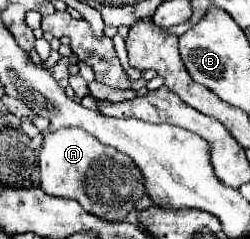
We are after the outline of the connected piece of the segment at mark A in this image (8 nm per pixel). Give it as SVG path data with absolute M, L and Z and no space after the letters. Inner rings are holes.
M59 129L57 133L45 135L45 141L39 151L39 173L41 173L41 189L51 197L65 197L75 199L87 213L101 217L105 221L125 221L127 215L135 211L135 203L145 195L143 189L143 175L135 167L135 163L119 153L117 149L99 143L93 135L85 133L83 129Z

